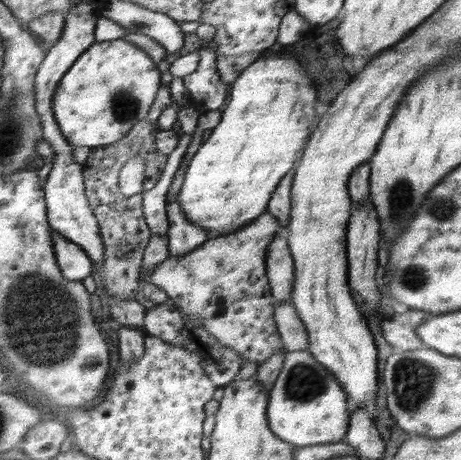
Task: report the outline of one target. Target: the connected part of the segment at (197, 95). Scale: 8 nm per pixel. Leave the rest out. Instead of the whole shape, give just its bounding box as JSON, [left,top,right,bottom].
[182,46,228,114]

